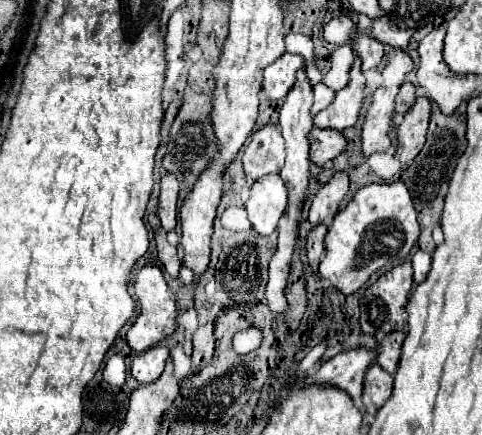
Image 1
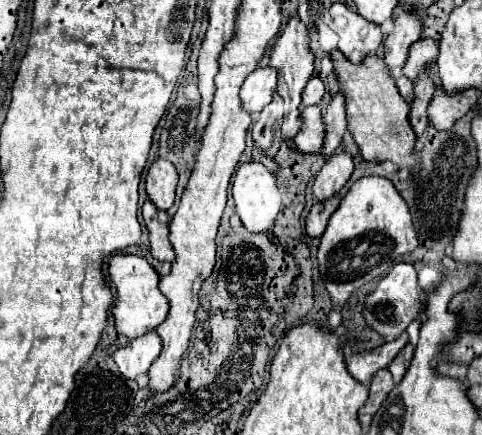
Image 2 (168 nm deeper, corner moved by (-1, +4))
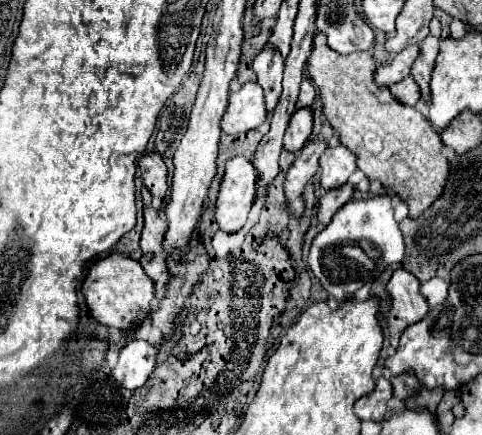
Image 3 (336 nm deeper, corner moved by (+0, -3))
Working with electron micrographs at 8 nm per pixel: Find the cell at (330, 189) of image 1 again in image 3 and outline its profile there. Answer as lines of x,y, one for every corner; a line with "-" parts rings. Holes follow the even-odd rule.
343,145
327,147
319,163
321,163
321,189
325,191
345,185
349,175
357,169
355,155

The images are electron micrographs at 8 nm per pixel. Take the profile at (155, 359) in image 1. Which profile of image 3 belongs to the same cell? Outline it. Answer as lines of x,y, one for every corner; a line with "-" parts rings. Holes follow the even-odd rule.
135,339
133,343
127,343
119,351
117,365
113,367
115,381
119,381
119,385
129,391
143,387
155,369
155,357
157,349
149,341

